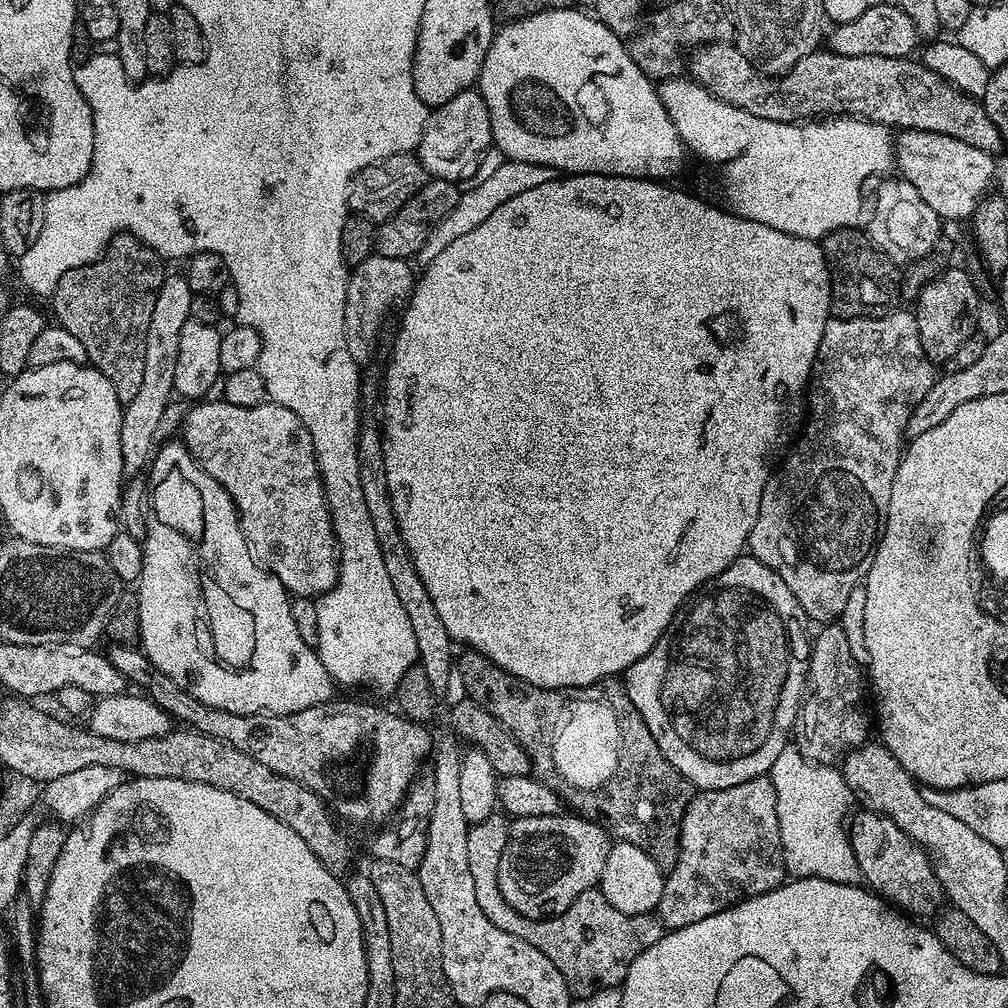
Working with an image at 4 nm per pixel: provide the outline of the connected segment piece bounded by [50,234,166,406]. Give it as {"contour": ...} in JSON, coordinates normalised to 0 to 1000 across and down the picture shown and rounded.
{"contour":[[[116,232],[103,251],[92,262],[65,268],[58,280],[50,301],[56,308],[59,324],[69,327],[81,343],[85,343],[87,360],[97,366],[117,391],[120,402],[127,402],[141,384],[141,370],[145,363],[145,327],[149,327],[149,314],[153,313],[153,300],[165,273],[164,259],[149,244],[130,232]]]}

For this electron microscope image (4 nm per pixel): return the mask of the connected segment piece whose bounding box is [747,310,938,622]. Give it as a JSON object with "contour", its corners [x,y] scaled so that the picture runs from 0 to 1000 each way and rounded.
{"contour":[[[886,308],[880,313],[860,313],[859,315],[832,315],[822,316],[819,327],[815,331],[813,346],[810,352],[810,364],[804,378],[804,388],[800,393],[800,417],[802,413],[802,426],[790,444],[790,449],[773,461],[772,467],[762,473],[762,481],[756,486],[756,502],[752,506],[752,518],[748,518],[748,526],[744,528],[741,547],[750,553],[752,558],[764,562],[784,581],[788,593],[796,601],[799,612],[813,617],[821,617],[831,613],[835,609],[835,601],[839,601],[839,593],[843,593],[843,585],[847,585],[849,579],[854,578],[860,572],[863,562],[867,558],[869,544],[873,540],[873,529],[877,527],[877,519],[881,517],[881,503],[883,502],[883,486],[889,473],[889,467],[893,461],[895,445],[899,440],[899,430],[903,413],[919,395],[923,383],[931,376],[928,369],[927,358],[921,354],[915,343],[915,335],[911,327],[911,319],[904,309],[893,310]]]}

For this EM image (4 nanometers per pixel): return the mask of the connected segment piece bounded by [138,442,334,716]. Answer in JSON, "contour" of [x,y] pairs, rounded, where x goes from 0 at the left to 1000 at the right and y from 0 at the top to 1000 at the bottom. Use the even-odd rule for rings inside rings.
{"contour":[[[182,439],[161,440],[149,460],[152,474],[163,476],[149,488],[149,516],[152,521],[155,519],[155,524],[148,523],[141,537],[143,561],[137,576],[138,642],[152,664],[177,677],[177,681],[196,692],[196,696],[204,696],[204,700],[232,708],[283,710],[330,693],[329,670],[323,661],[319,661],[313,642],[300,637],[292,609],[288,609],[291,592],[272,568],[247,558],[246,548],[242,548],[242,540],[238,536],[238,528],[234,528],[232,498],[226,493],[225,486],[202,468]],[[218,539],[222,539],[226,547],[226,576],[223,579],[212,564],[206,563],[198,549],[201,544],[210,544]],[[245,615],[246,628],[242,631],[242,640],[230,643],[230,631],[241,629],[241,619]],[[230,655],[235,655],[238,663],[230,663]]]}

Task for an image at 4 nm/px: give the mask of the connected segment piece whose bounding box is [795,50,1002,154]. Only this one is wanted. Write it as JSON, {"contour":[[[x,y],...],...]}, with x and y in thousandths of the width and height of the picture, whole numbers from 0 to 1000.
{"contour":[[[811,50],[803,55],[797,56],[790,63],[791,79],[794,79],[794,91],[798,91],[802,95],[802,99],[806,101],[806,105],[810,109],[819,109],[823,115],[844,115],[851,119],[861,119],[865,123],[876,123],[878,125],[886,125],[885,123],[894,123],[892,126],[897,129],[910,127],[911,129],[919,129],[920,131],[930,131],[931,133],[938,133],[942,137],[950,137],[954,141],[958,141],[962,145],[970,145],[970,149],[982,151],[985,153],[991,152],[994,136],[992,127],[986,120],[984,115],[978,111],[975,102],[969,96],[959,95],[956,91],[952,91],[941,81],[936,79],[930,71],[925,71],[922,67],[917,66],[916,63],[909,58],[879,58],[878,56],[836,56],[824,50]]]}

